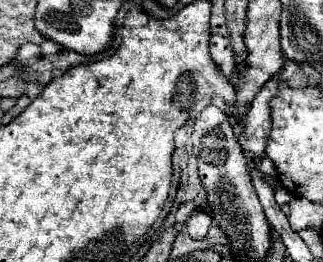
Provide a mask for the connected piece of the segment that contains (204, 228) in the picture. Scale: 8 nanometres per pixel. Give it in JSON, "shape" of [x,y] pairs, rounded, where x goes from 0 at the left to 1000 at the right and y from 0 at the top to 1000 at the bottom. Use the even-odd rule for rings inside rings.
{"shape":[[[601,802],[588,817],[588,832],[576,840],[576,870],[582,870],[582,901],[601,916],[625,916],[644,893],[644,863],[650,863],[650,824],[638,802]]]}

